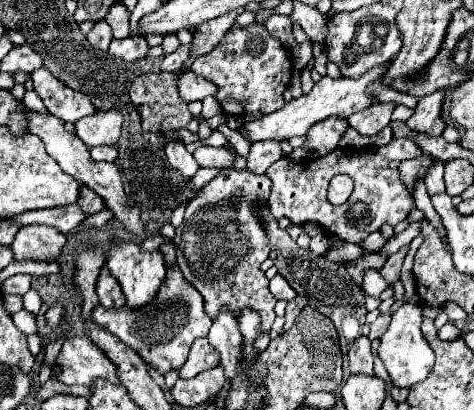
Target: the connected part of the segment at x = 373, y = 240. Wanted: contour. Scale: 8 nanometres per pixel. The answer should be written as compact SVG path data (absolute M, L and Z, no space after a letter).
M378 230L376 232L371 233L367 238L365 238L364 241L362 242L361 246L364 249L367 249L371 252L377 252L388 241L389 241L389 239L386 241L386 239L384 238L381 231Z

